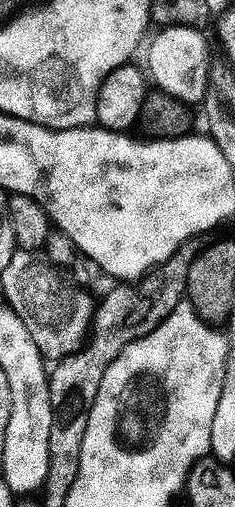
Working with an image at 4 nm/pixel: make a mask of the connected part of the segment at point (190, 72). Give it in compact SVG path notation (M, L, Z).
M170 26L160 29L149 48L150 79L162 93L175 96L188 106L204 103L209 90L209 71L213 60L200 29L192 26Z

